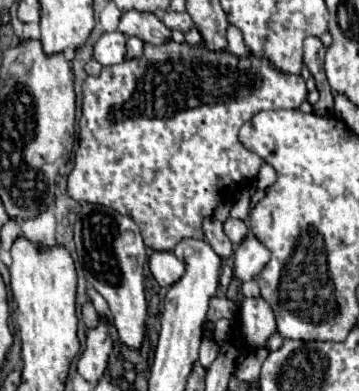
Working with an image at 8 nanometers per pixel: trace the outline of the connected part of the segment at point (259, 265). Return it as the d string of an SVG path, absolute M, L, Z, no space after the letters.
M249 234L241 246L235 250L235 262L233 262L233 274L239 282L249 282L257 278L257 274L263 270L263 266L269 262L269 250Z

